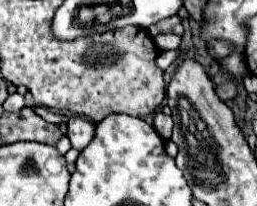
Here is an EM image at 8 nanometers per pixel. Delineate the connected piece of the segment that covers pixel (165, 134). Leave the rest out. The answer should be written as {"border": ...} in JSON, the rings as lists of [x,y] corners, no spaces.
{"border":[[[157,111],[157,113],[155,113],[155,131],[157,131],[163,139],[169,139],[169,137],[171,137],[171,129],[173,129],[171,117],[167,117],[165,113]]]}

